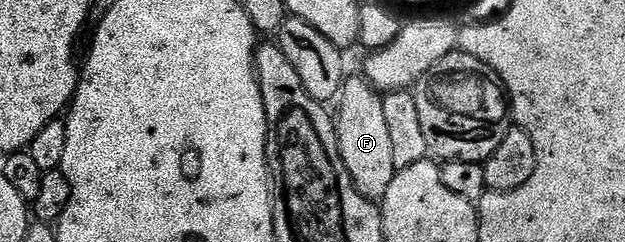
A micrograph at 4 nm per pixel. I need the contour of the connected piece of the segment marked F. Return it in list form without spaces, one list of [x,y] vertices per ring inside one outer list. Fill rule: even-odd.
[[[349,76],[341,85],[336,106],[335,125],[339,156],[355,188],[359,188],[362,196],[380,200],[385,197],[387,188],[391,188],[391,180],[398,172],[395,168],[395,155],[391,149],[391,135],[383,113],[383,97],[364,77]]]

